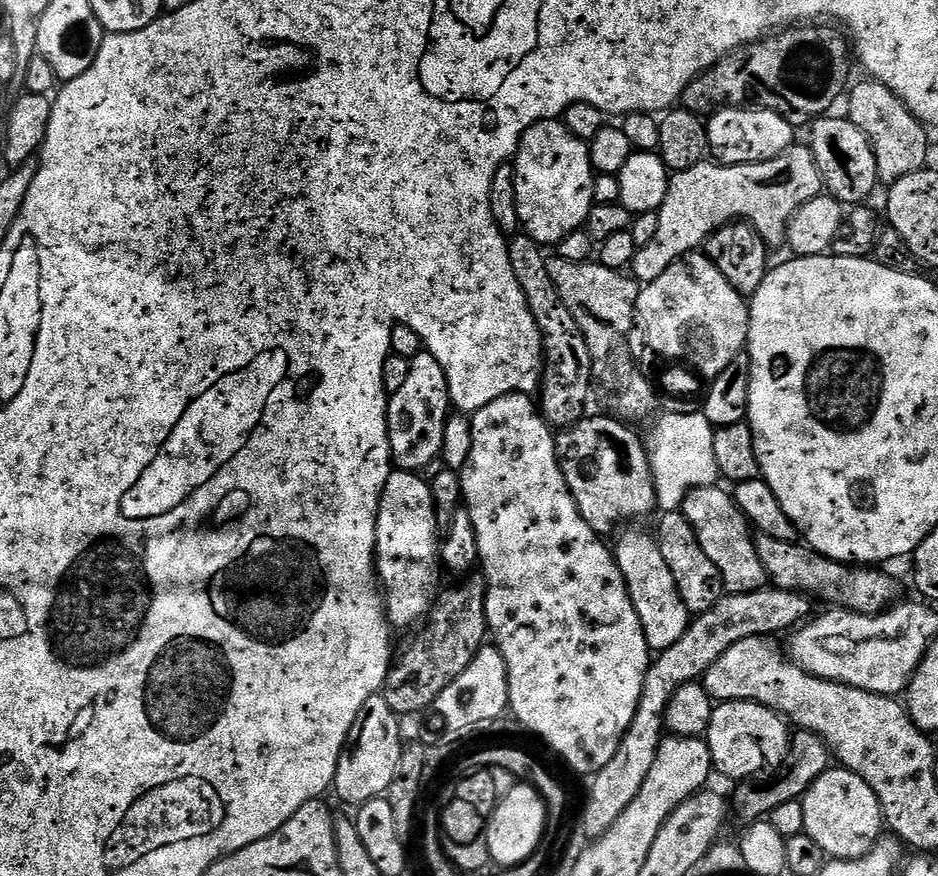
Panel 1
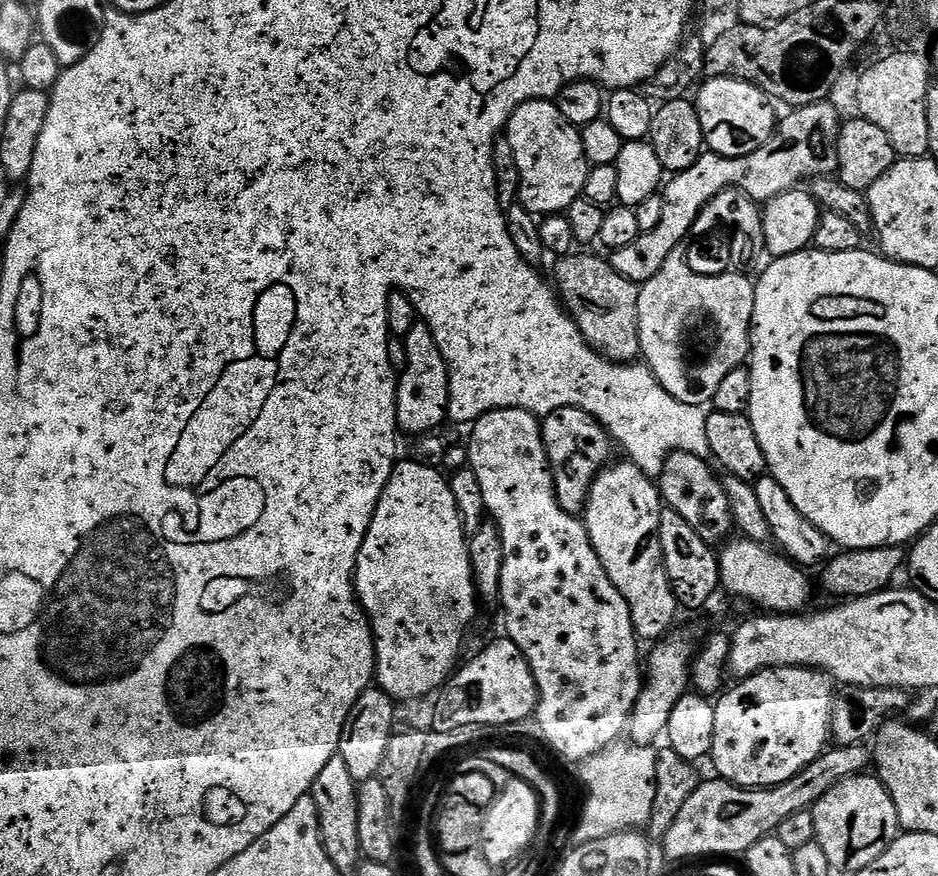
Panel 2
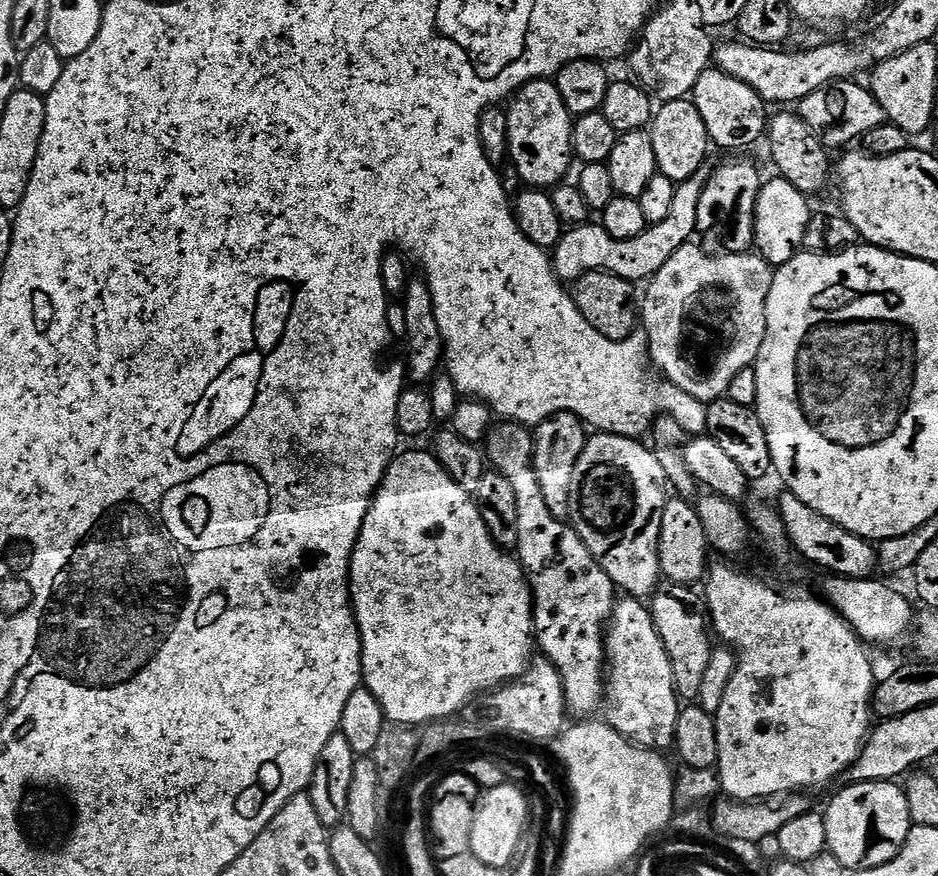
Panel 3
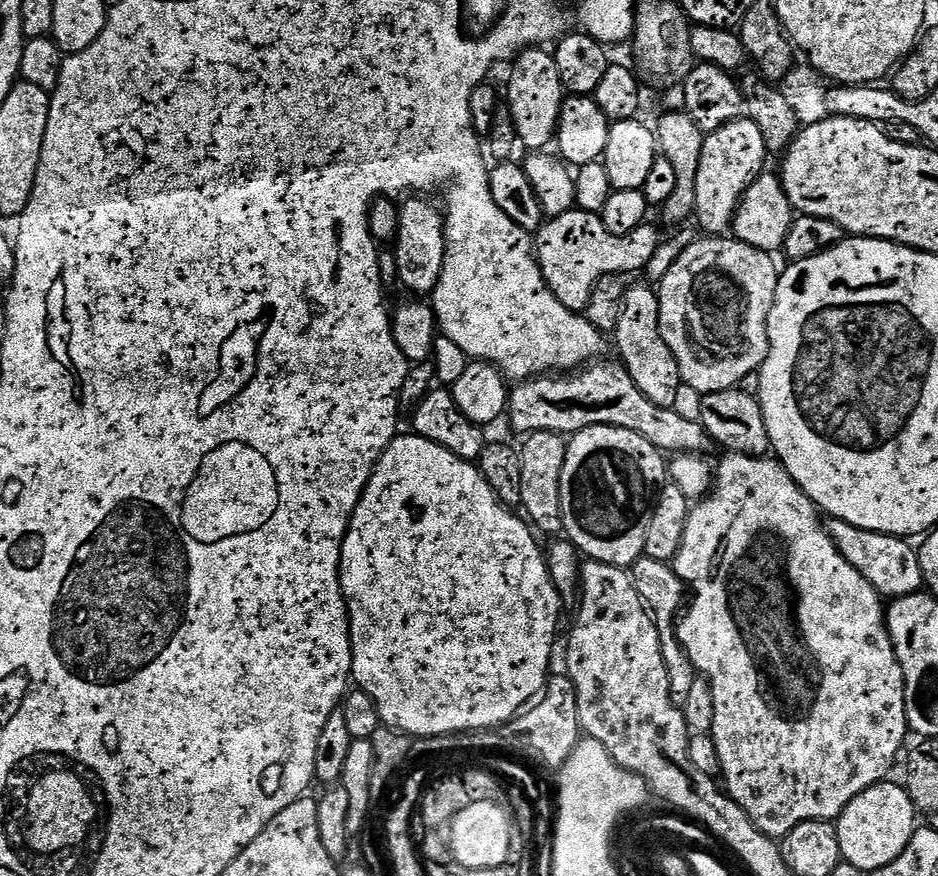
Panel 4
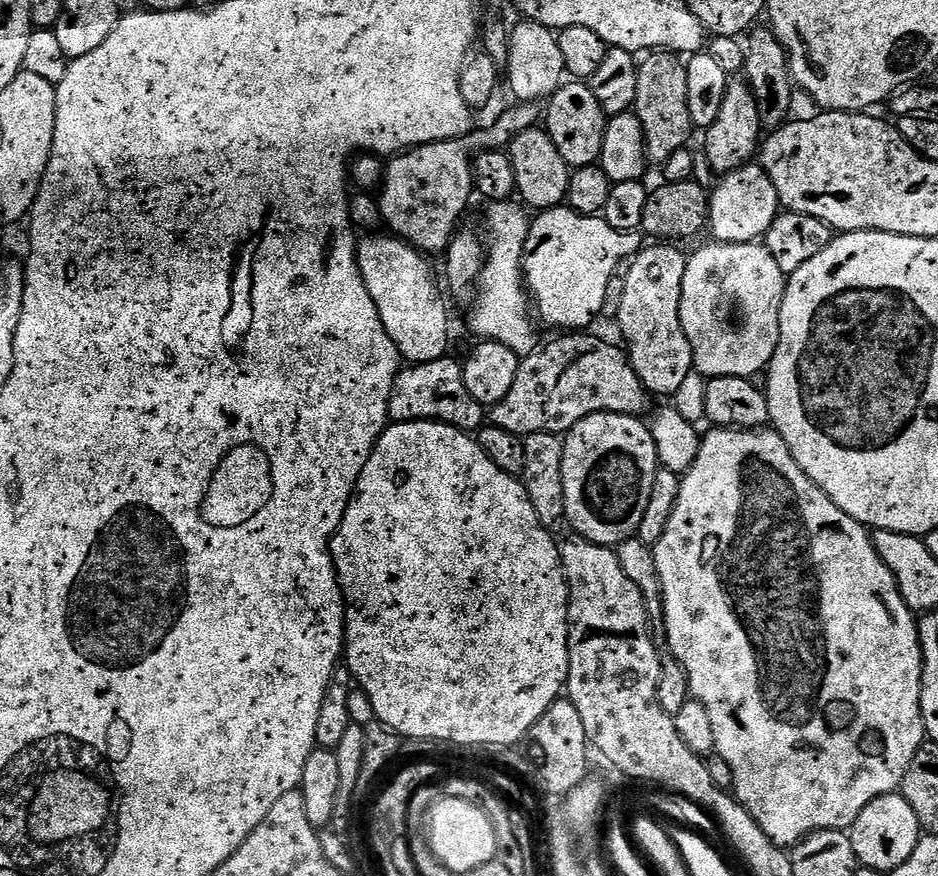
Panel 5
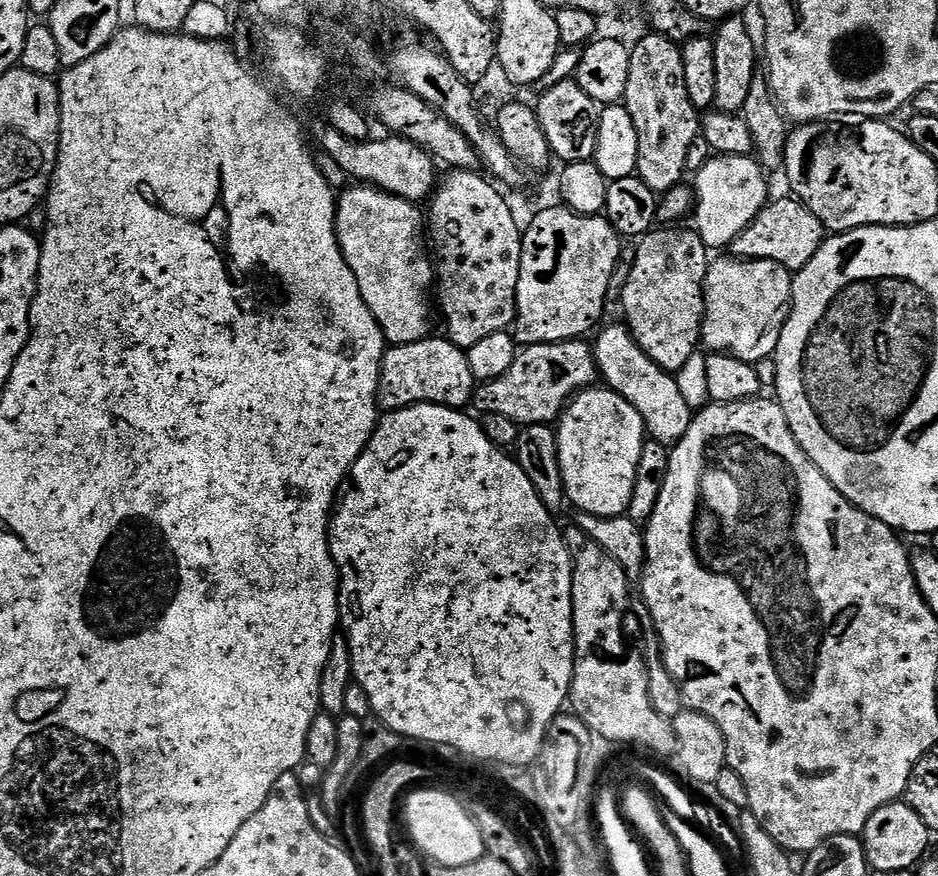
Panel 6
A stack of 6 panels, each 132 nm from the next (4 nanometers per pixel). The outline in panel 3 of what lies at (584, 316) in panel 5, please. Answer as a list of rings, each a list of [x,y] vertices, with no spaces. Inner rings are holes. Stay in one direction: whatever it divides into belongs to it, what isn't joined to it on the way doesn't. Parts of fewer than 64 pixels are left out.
[[[705,164],[690,179],[681,181],[675,190],[670,214],[666,214],[662,222],[649,224],[647,230],[638,234],[638,238],[615,240],[610,238],[610,234],[606,234],[604,227],[595,222],[569,227],[554,249],[554,267],[557,276],[561,281],[575,282],[585,272],[613,272],[623,280],[633,282],[651,280],[658,274],[658,270],[662,270],[662,266],[666,266],[666,262],[670,262],[676,251],[689,243],[695,235],[698,202],[711,173],[711,167]]]

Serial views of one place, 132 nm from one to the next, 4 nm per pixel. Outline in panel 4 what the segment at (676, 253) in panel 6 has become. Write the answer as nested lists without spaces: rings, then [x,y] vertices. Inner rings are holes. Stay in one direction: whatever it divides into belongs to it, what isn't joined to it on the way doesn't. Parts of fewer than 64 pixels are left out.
[[[636,284],[624,293],[624,305],[618,318],[618,326],[614,333],[616,348],[620,351],[619,363],[634,378],[634,386],[663,408],[671,408],[679,401],[682,381],[678,362],[674,354],[670,354],[670,346],[662,338],[658,310],[660,309],[660,297],[655,287],[647,288],[644,284]]]

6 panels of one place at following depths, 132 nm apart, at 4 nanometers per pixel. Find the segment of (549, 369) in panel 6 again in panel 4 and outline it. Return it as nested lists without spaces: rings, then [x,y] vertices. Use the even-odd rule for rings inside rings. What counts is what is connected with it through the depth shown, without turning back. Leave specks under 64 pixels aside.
[[[608,358],[571,374],[545,374],[517,383],[508,398],[506,420],[512,423],[514,431],[521,434],[571,434],[595,424],[618,426],[642,434],[646,442],[664,454],[704,454],[710,447],[708,432],[700,425],[699,419],[682,418],[675,407],[663,408],[650,402],[650,398],[634,386],[634,378],[630,378],[624,365],[619,362],[611,364]]]

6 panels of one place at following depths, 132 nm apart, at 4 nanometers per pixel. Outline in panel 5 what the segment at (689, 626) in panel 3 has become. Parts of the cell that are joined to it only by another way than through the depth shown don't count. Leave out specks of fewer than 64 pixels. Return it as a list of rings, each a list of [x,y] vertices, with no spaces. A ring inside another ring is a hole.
[[[639,538],[623,540],[618,546],[618,555],[622,562],[622,570],[626,570],[626,575],[630,577],[630,582],[634,582],[634,586],[638,586],[638,590],[644,595],[644,605],[648,615],[648,633],[654,642],[654,650],[658,650],[658,658],[660,659],[658,702],[662,706],[662,710],[666,710],[666,714],[670,714],[674,718],[682,711],[682,706],[686,706],[690,693],[684,667],[676,661],[674,654],[670,650],[670,642],[666,634],[666,622],[664,621],[662,586],[658,578],[658,566],[654,562],[652,548],[646,542],[639,540]]]

